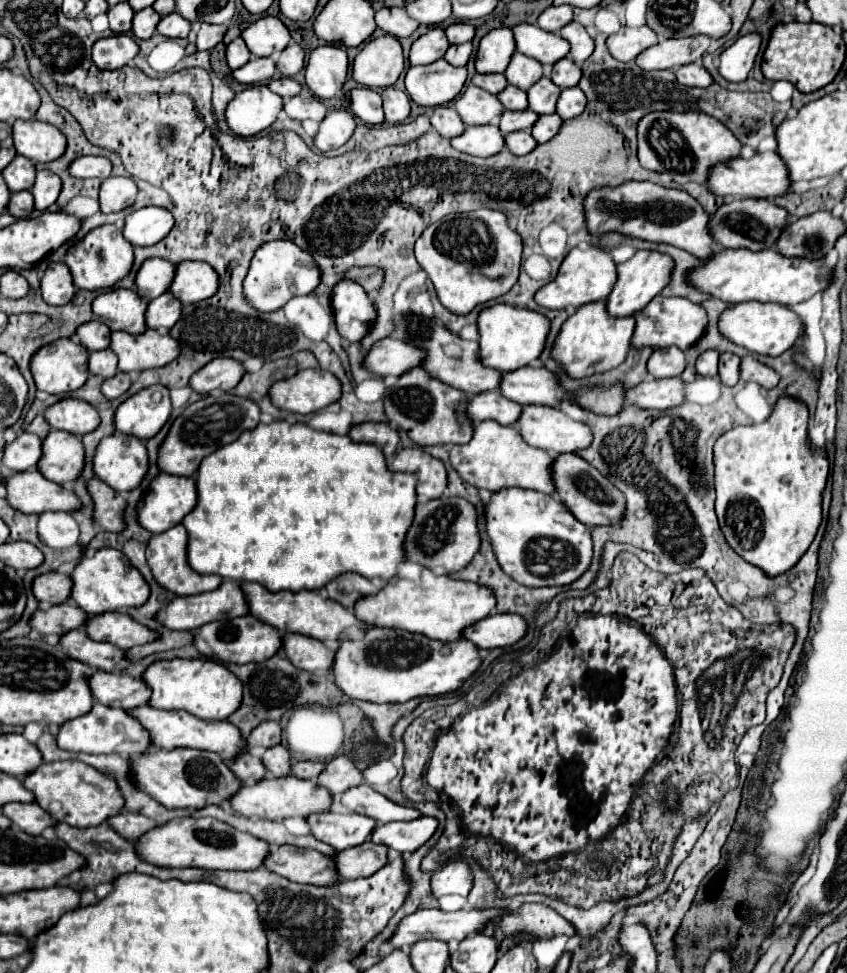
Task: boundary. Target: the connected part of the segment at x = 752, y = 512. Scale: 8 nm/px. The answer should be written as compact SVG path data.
M782 398L776 402L774 406L774 412L772 416L762 422L762 424L752 424L752 426L738 426L738 428L732 428L730 432L726 432L724 436L718 438L716 446L714 446L714 464L716 464L716 474L714 474L714 486L716 486L716 514L718 514L718 522L720 522L720 530L724 532L724 538L726 542L730 544L730 548L742 556L742 560L746 560L748 564L754 564L756 568L760 568L762 572L766 572L766 576L774 578L774 576L780 576L784 572L788 572L800 558L802 554L808 550L808 546L812 544L814 536L816 536L816 530L822 522L822 508L820 508L820 502L822 502L822 490L826 486L826 480L828 480L828 458L826 456L820 456L816 454L816 450L808 444L808 410L802 402L798 400L790 400L790 398Z

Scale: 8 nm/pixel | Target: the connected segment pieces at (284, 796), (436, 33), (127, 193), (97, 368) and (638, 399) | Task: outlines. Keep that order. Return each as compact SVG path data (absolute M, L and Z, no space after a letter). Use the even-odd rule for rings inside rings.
M284 776L284 778L264 778L260 782L256 782L254 786L242 784L242 788L238 790L238 794L229 801L222 802L219 806L223 810L232 815L239 816L234 810L238 810L242 816L246 818L266 818L270 822L280 822L290 834L278 834L278 836L313 836L310 833L309 825L305 818L314 812L328 812L332 808L332 794L318 786L314 780L300 780L296 776ZM290 816L302 816L302 818Z
M430 28L428 34L420 36L410 50L410 64L418 66L418 64L430 64L438 58L442 58L446 54L446 48L450 46L450 42L446 40L446 34L442 28Z
M112 176L102 182L100 188L100 210L104 214L120 212L136 202L138 186L130 176Z
M110 348L100 350L100 352L90 352L88 366L90 366L92 374L108 380L110 376L116 376L116 372L118 372L118 358L114 356L114 352Z
M648 378L640 386L626 392L626 402L640 408L674 408L684 402L684 382L680 378Z

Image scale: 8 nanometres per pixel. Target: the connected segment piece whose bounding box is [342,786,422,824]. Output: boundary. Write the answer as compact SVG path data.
M358 786L358 788L350 788L348 792L342 794L342 804L350 810L354 810L356 814L364 814L374 818L378 824L388 824L388 822L396 822L396 820L416 820L422 814L416 808L408 808L408 806L400 806L392 800L388 800L386 796L382 796L380 792L372 790L370 786Z

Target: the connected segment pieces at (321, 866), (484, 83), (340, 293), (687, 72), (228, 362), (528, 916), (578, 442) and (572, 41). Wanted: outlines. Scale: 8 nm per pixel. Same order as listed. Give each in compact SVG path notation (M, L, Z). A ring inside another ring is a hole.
M296 846L274 848L272 854L266 858L264 866L298 884L330 886L338 884L340 880L336 862L330 856Z
M476 74L472 78L472 84L476 84L478 88L482 88L490 94L498 94L508 86L508 80L504 74Z
M342 280L334 286L332 308L336 314L338 332L348 342L360 342L378 318L372 298L352 280Z
M686 64L676 70L676 78L684 86L710 86L714 80L702 64Z
M218 358L206 364L204 368L200 368L190 378L190 386L198 394L210 394L214 390L228 392L238 384L238 380L242 380L244 374L246 374L246 368L242 362L232 358Z
M522 904L520 908L510 910L492 932L496 934L500 928L506 932L506 936L512 936L516 932L526 932L538 938L574 934L574 926L546 904Z
M524 406L522 408L522 416L518 420L518 430L522 432L522 438L534 446L534 448L542 448L546 452L552 452L556 456L566 454L566 452L578 452L582 448L588 448L592 444L592 432L586 424L572 420L570 416L566 416L562 410L556 408L548 408L548 406Z
M572 22L572 24L564 26L564 28L560 30L560 36L562 36L564 40L568 40L568 44L572 46L572 48L570 48L570 58L572 58L578 66L582 66L582 64L590 58L590 54L594 52L594 40L592 40L590 34L586 32L586 28L584 28L582 24L578 24L578 22Z

